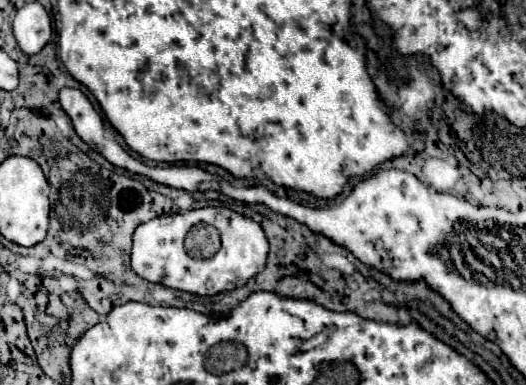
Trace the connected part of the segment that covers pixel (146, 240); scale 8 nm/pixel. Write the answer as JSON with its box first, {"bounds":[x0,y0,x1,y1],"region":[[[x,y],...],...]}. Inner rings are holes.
{"bounds":[131,207,269,295],"region":[[[205,207],[161,215],[139,225],[133,235],[131,267],[139,277],[171,289],[193,295],[217,295],[243,287],[251,277],[263,271],[267,263],[267,251],[269,243],[259,223],[225,207]],[[191,223],[209,223],[209,245],[215,259],[203,259],[203,263],[195,263],[195,259],[189,259],[187,251],[183,251],[183,235],[187,235],[187,227],[191,227]]]}

